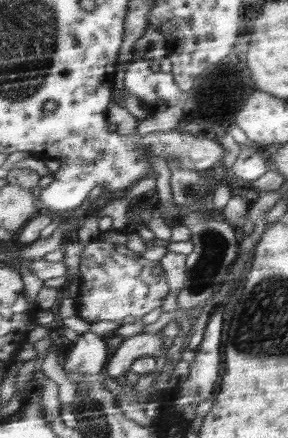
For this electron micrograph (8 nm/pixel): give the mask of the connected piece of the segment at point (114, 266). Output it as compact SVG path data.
M98 239L88 243L82 257L81 273L80 292L75 299L77 315L90 324L96 321L116 321L124 325L130 321L142 321L148 313L162 307L170 293L166 269L162 267L162 263L144 259L140 252L129 249L126 244L106 243Z

